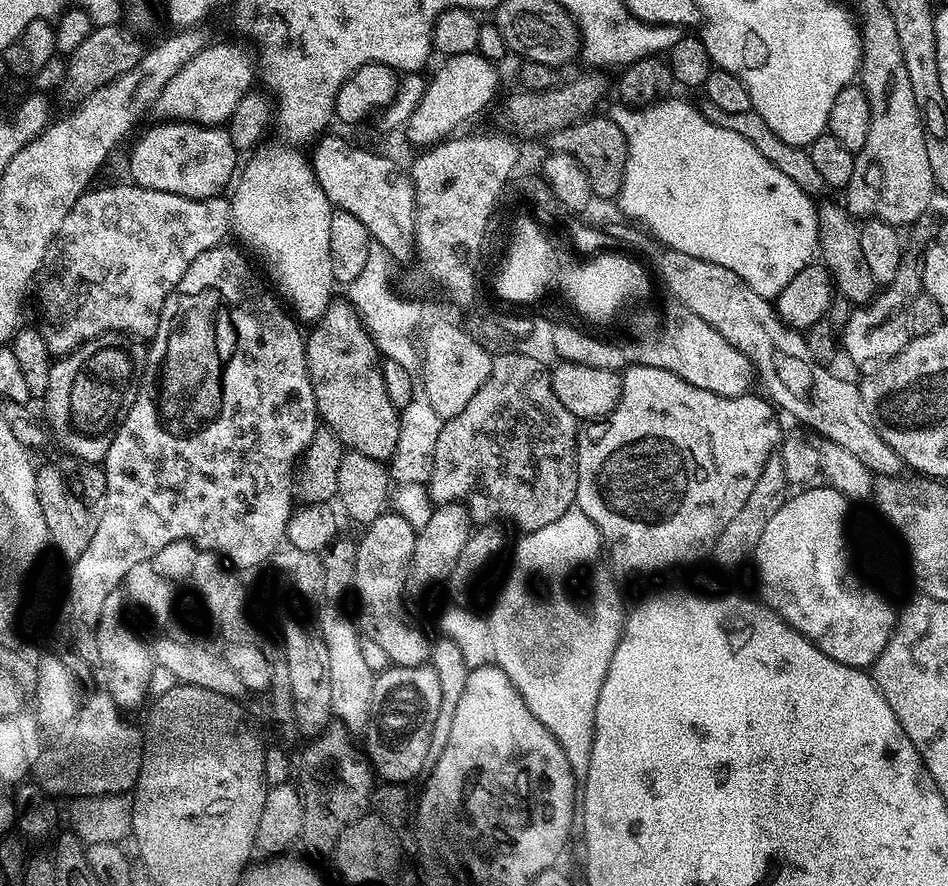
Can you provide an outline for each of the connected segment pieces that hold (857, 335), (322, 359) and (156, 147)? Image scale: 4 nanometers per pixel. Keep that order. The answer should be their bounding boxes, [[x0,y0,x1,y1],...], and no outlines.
[[842,260,922,362],[304,302,400,462],[128,122,238,200]]

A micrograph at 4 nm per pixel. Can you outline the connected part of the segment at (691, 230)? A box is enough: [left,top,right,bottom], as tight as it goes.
[610,99,820,298]

